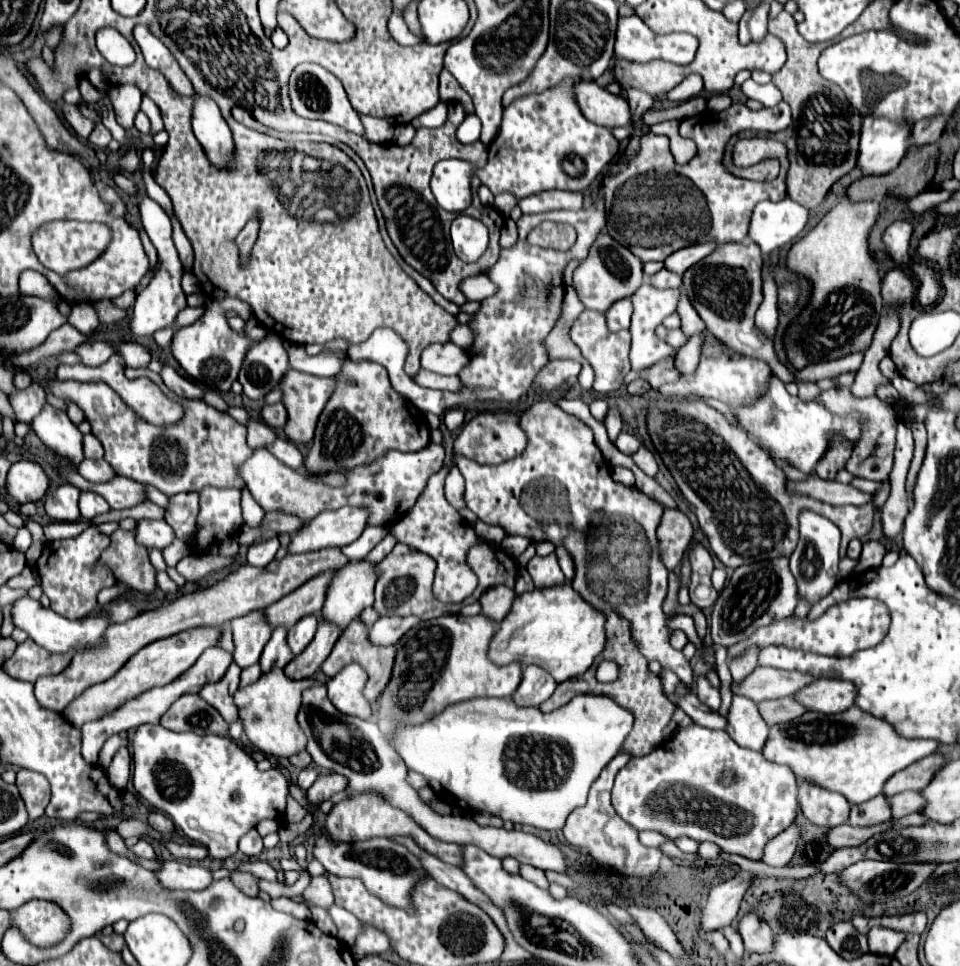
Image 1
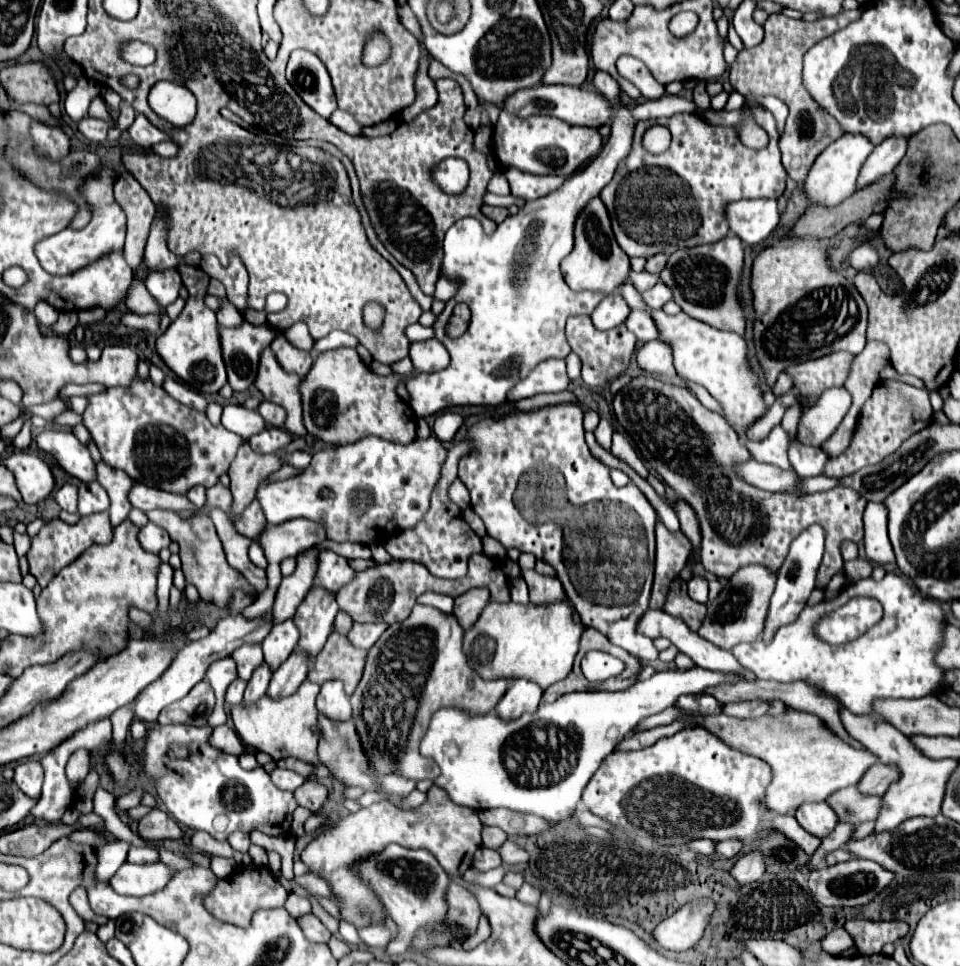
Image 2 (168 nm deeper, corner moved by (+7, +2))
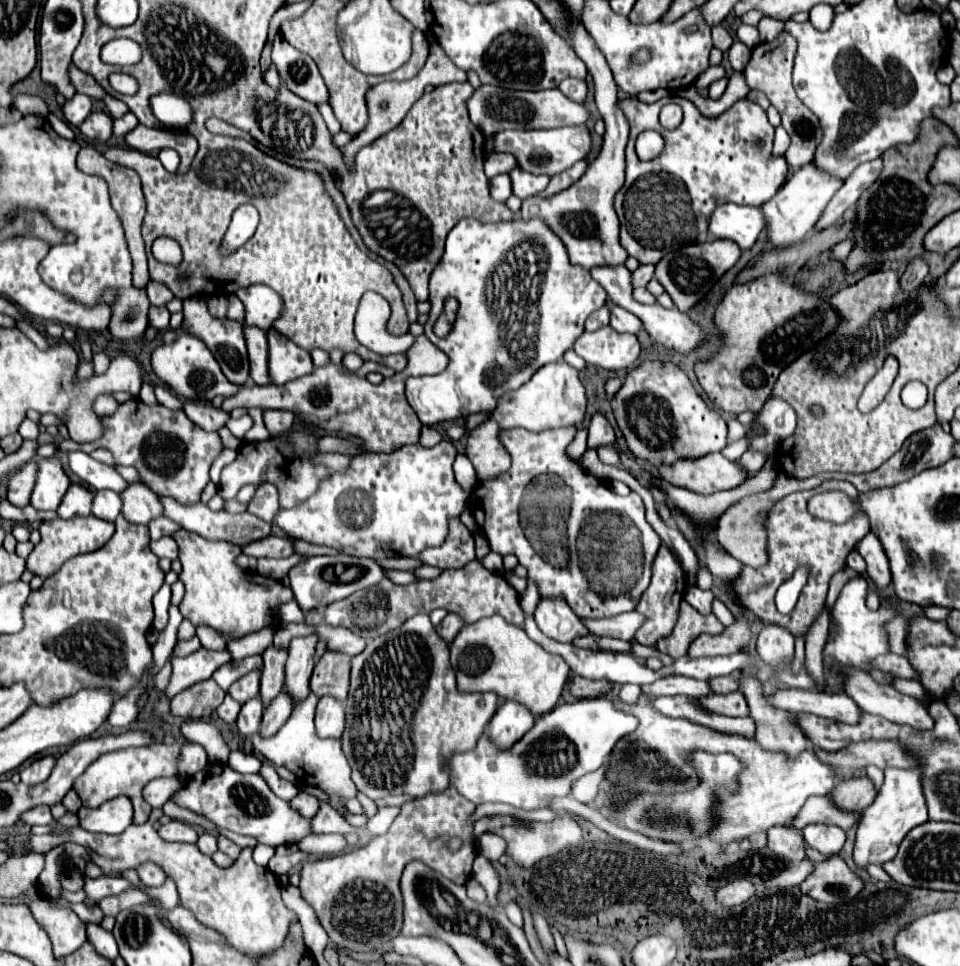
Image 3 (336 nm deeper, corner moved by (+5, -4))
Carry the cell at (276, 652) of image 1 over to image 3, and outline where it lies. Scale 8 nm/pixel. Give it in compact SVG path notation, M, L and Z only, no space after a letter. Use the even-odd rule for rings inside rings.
M259 696L241 706L241 712L237 718L237 728L243 736L251 736L251 734L259 732L261 712L263 712L263 704L259 702Z

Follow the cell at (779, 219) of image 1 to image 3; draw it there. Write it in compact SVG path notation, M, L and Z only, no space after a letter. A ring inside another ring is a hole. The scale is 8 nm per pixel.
M723 204L717 206L709 218L709 234L713 238L727 238L747 250L755 244L763 230L763 216L759 208Z

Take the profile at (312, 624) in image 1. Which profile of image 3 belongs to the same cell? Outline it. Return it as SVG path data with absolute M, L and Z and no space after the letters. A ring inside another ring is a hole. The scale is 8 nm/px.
M269 646L263 652L263 670L261 670L261 688L259 688L259 696L263 706L267 708L277 694L283 690L285 684L285 660L287 660L287 652L285 650L277 650L275 646Z

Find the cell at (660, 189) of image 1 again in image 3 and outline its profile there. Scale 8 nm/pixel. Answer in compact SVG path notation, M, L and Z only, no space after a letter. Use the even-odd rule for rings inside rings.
M667 96L653 104L625 98L617 106L625 114L631 132L625 150L627 180L615 196L615 210L621 222L621 244L641 264L657 264L671 250L705 242L707 222L715 206L725 202L761 206L785 182L785 158L771 156L773 126L765 110L747 98L737 100L717 118L701 116L693 102L679 96ZM663 100L677 102L683 108L683 122L673 132L659 124ZM643 130L655 130L665 140L663 152L649 162L639 160L635 154L635 138Z

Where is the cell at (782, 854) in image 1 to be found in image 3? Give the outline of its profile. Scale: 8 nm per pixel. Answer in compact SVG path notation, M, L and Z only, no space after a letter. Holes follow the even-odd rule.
M739 878L739 880L729 882L723 888L719 888L715 892L715 900L717 900L717 904L721 904L725 908L733 908L739 904L745 904L753 894L755 894L755 886L743 878Z

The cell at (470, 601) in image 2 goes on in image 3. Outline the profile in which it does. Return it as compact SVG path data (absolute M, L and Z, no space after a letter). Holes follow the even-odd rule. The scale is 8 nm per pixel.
M447 614L447 616L435 626L437 634L439 634L447 644L455 638L455 634L457 634L461 628L463 628L463 620L461 620L457 614Z

